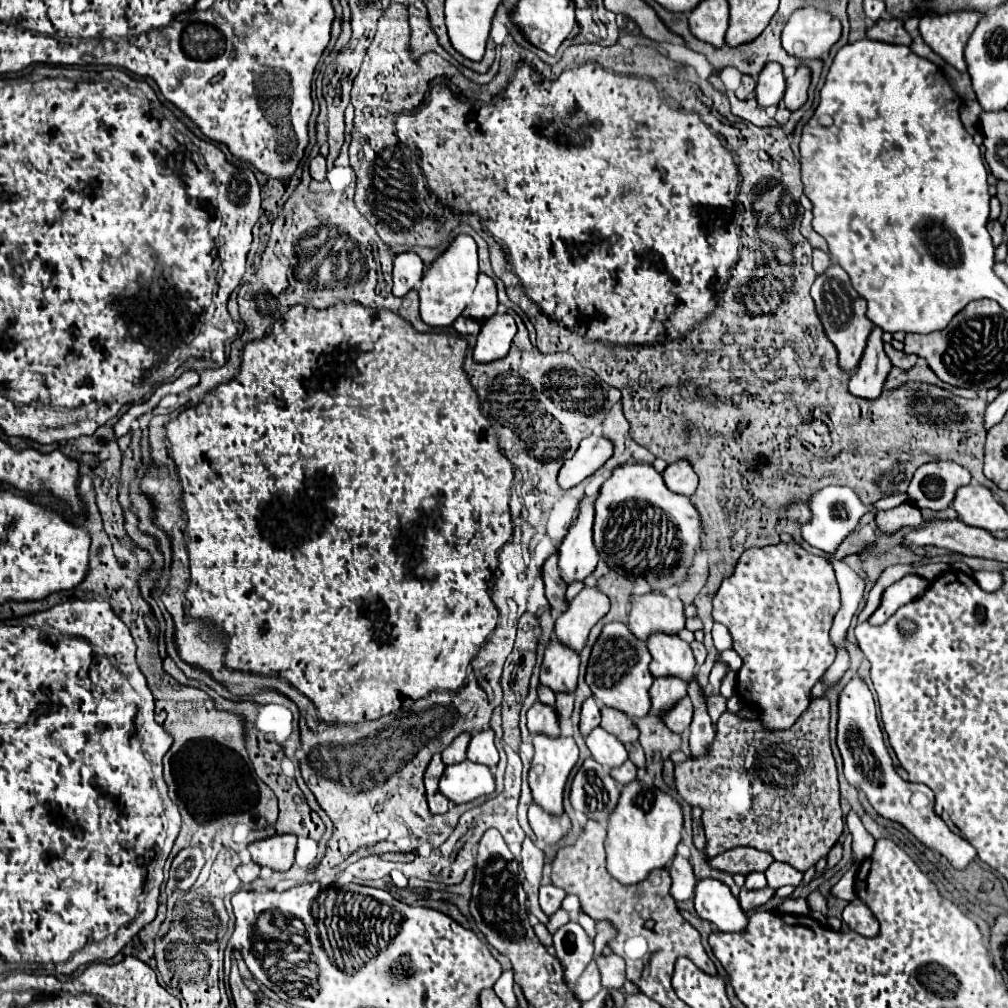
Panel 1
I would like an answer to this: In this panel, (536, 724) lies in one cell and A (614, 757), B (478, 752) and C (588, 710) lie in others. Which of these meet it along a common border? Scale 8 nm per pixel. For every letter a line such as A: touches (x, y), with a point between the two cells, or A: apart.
A: apart
B: apart
C: apart

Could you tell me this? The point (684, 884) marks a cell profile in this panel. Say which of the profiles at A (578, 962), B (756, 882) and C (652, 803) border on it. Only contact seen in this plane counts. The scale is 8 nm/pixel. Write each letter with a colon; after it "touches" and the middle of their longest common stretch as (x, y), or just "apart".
A: apart
B: apart
C: touches (671, 861)

